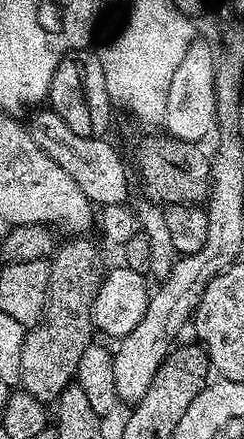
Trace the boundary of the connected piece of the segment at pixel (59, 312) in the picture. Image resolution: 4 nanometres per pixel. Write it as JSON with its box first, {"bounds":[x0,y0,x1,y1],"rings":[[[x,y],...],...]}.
{"bounds":[19,236,98,404],"rings":[[[72,236],[68,243],[57,245],[51,255],[48,267],[50,268],[50,284],[48,285],[48,302],[44,305],[44,312],[40,321],[31,327],[24,335],[22,344],[22,368],[20,369],[19,385],[30,396],[45,404],[55,403],[56,397],[73,381],[78,356],[90,344],[88,333],[93,333],[92,324],[92,295],[98,285],[96,274],[96,246],[88,236]]]}

